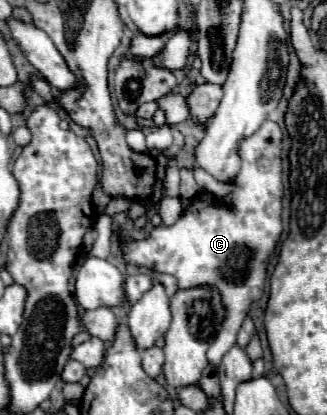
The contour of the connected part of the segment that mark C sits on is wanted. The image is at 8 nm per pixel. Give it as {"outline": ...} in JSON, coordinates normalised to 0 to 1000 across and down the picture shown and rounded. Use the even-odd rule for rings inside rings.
{"outline":[[[817,284],[798,308],[731,352],[737,410],[706,434],[706,443],[719,443],[706,487],[682,487],[657,467],[621,458],[578,487],[529,545],[480,545],[443,578],[401,583],[376,598],[388,631],[535,665],[554,699],[651,689],[676,708],[688,771],[633,848],[639,877],[651,882],[670,882],[682,853],[719,829],[743,766],[755,761],[768,733],[798,718],[817,665],[817,627],[841,607],[865,559],[859,361],[865,318],[847,294]]]}

